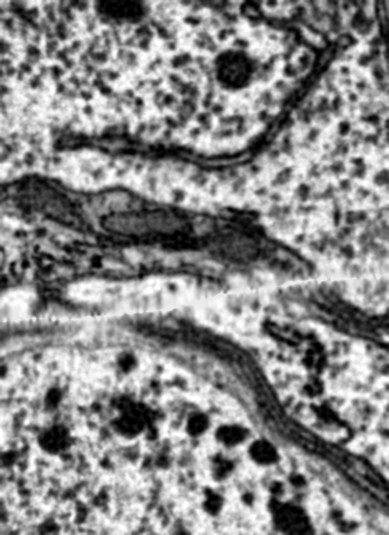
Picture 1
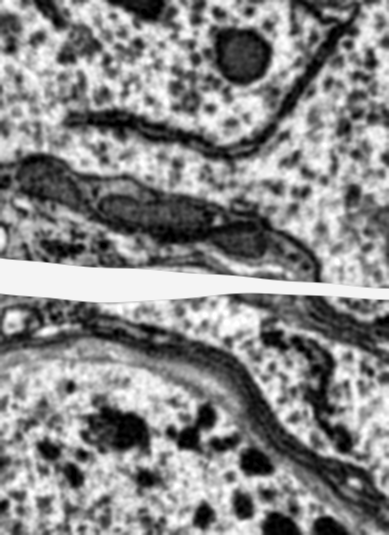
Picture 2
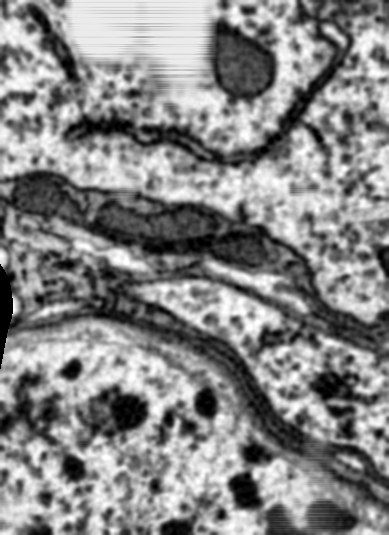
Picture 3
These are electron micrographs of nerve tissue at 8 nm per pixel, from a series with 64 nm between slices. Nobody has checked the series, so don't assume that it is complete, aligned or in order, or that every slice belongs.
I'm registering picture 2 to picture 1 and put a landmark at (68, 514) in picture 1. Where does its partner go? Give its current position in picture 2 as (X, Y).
(61, 521)

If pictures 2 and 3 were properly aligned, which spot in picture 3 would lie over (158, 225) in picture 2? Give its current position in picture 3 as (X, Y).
(158, 235)

